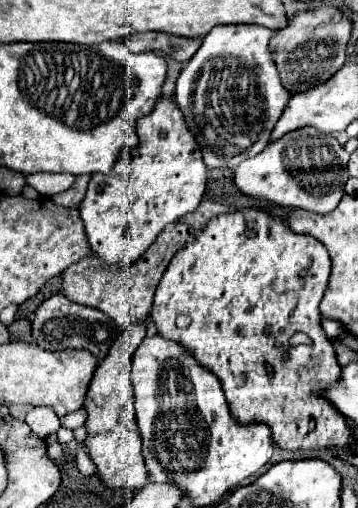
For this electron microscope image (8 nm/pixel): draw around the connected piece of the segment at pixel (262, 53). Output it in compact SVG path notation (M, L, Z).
M215 26L197 54L181 70L175 100L203 150L207 168L233 168L259 154L293 96L281 84L269 40L275 32L263 26Z

